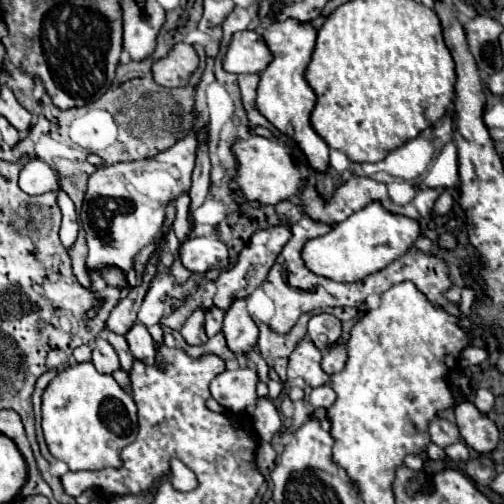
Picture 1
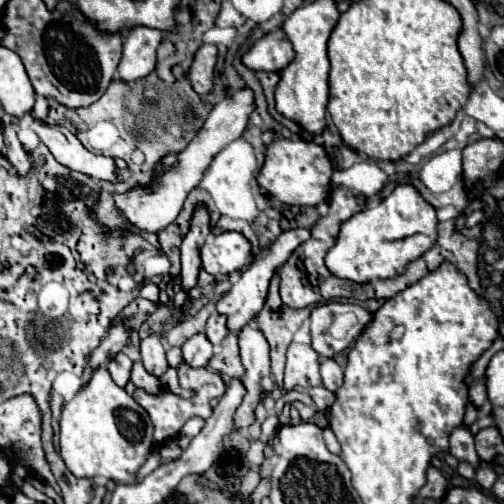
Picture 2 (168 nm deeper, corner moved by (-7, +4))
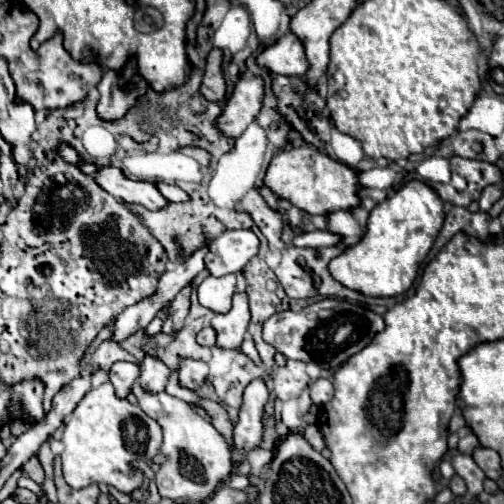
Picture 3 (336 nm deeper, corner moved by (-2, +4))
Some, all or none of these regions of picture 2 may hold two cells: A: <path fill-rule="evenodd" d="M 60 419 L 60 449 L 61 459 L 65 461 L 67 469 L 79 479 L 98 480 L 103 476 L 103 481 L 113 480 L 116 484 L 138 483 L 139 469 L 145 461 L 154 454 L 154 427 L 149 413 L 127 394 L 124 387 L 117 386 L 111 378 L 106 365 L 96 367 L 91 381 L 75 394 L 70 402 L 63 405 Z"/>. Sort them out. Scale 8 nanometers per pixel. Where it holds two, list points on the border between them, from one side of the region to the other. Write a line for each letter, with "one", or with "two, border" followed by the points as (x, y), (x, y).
A: one

